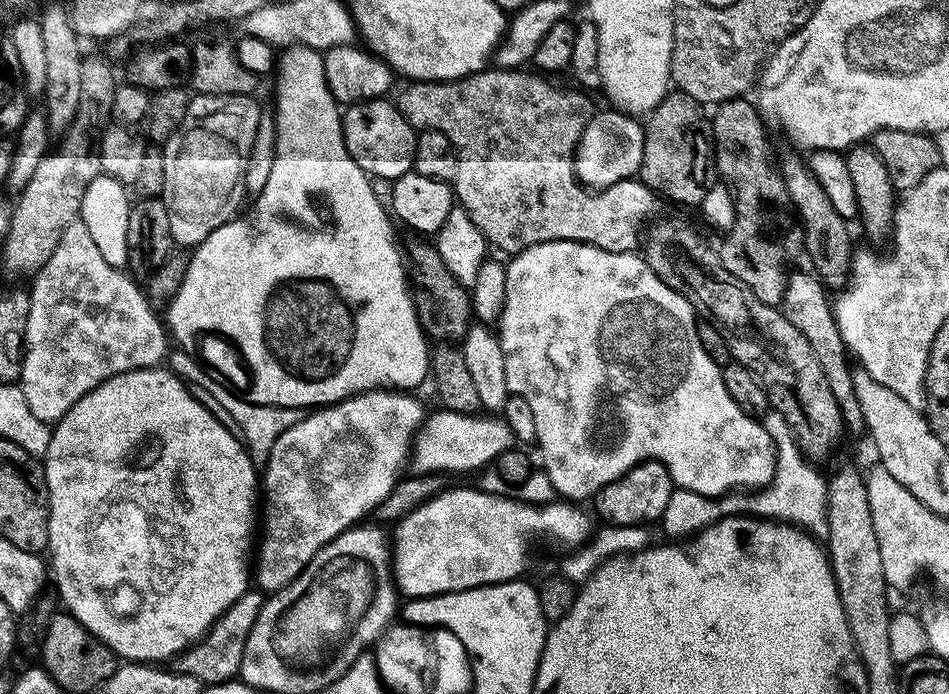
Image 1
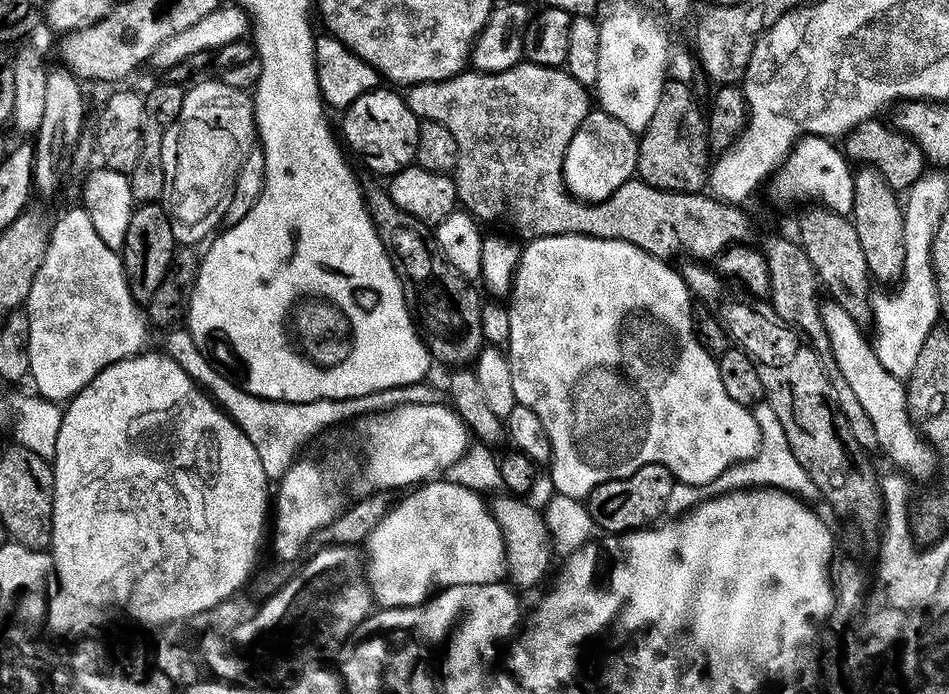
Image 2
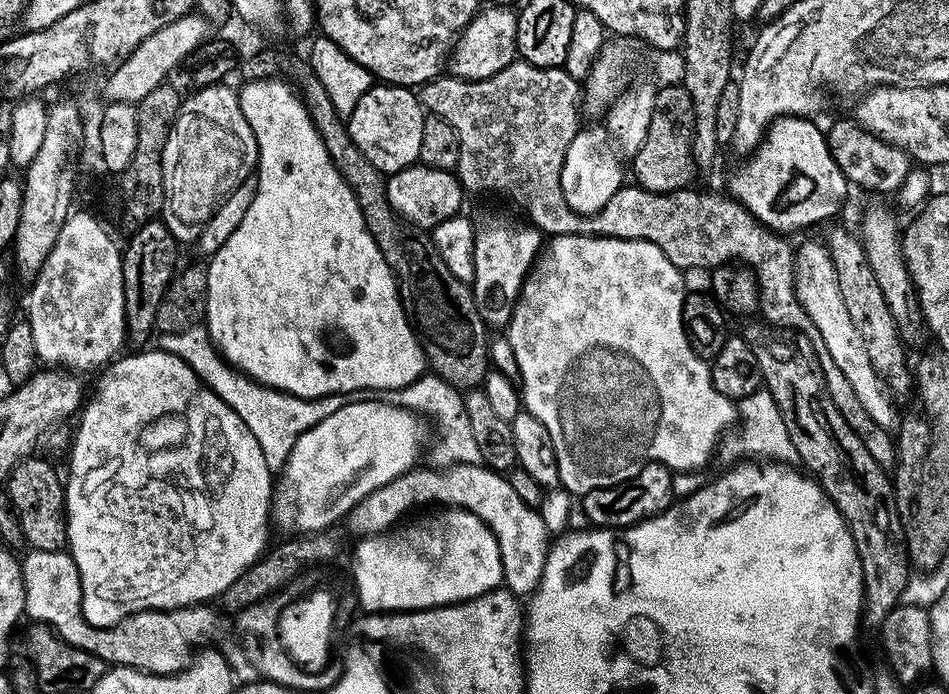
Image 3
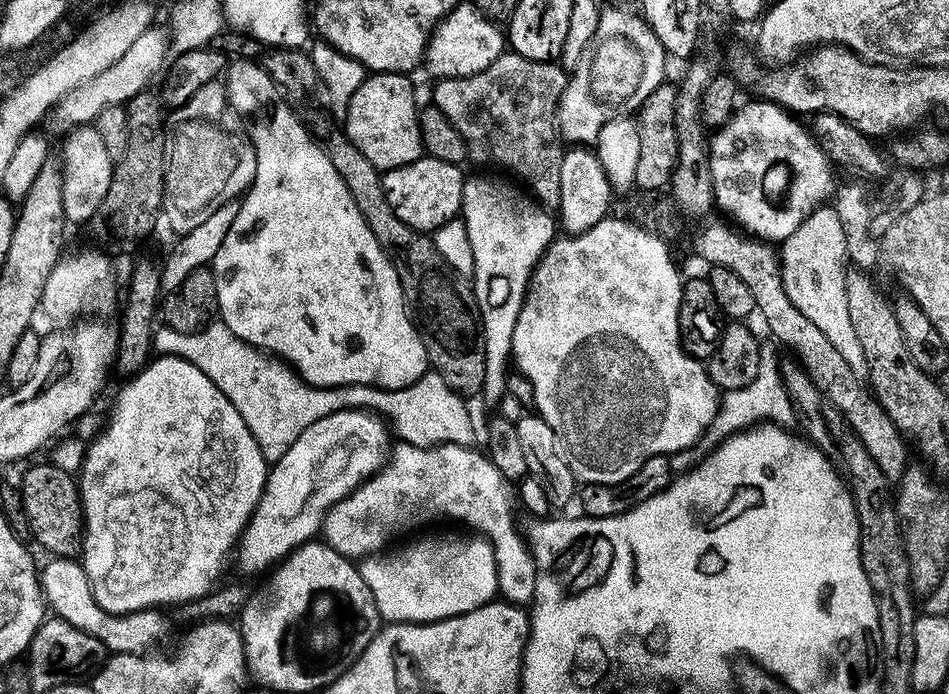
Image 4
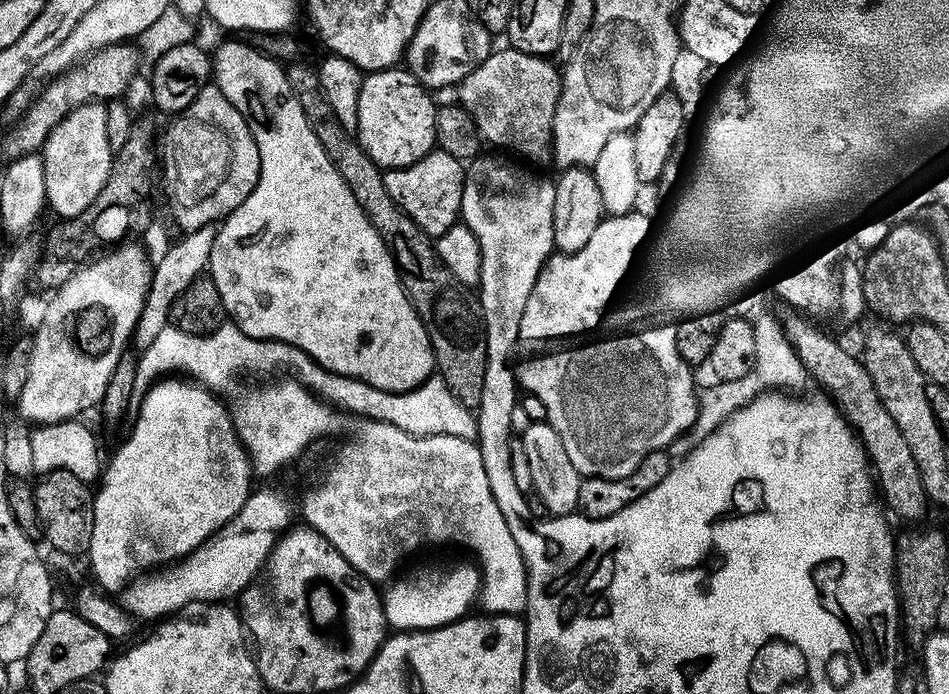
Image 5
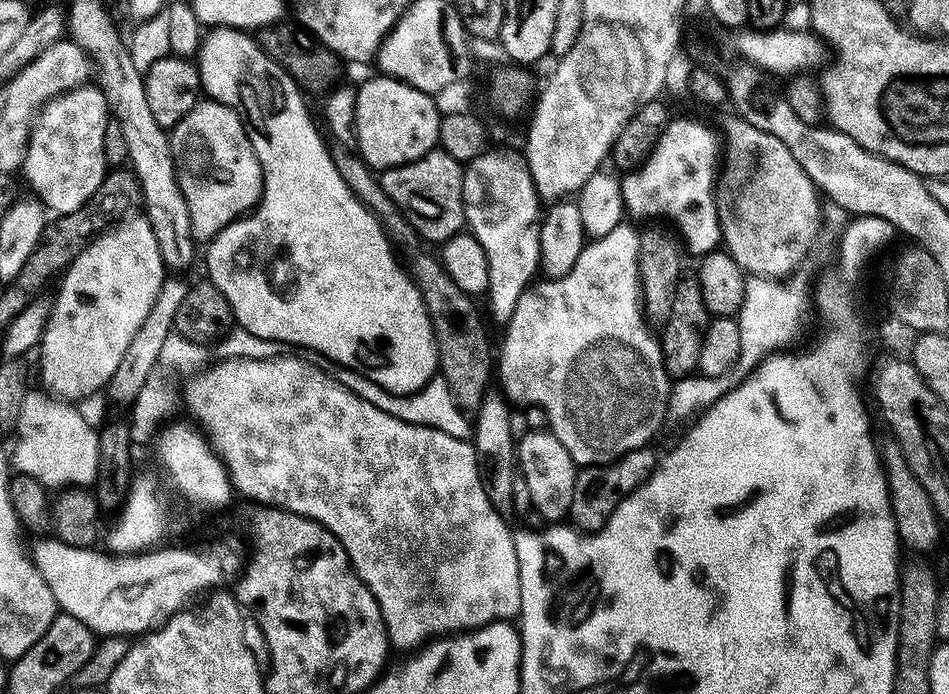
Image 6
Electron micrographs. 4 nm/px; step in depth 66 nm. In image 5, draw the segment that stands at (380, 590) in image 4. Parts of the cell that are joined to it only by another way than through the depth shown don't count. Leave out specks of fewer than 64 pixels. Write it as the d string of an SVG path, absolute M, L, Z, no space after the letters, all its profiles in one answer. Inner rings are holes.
M436 564L433 568L420 568L409 576L401 575L393 579L383 589L384 617L388 620L388 627L392 630L419 630L422 628L440 628L444 624L453 624L462 620L473 611L480 594L480 569L472 564Z

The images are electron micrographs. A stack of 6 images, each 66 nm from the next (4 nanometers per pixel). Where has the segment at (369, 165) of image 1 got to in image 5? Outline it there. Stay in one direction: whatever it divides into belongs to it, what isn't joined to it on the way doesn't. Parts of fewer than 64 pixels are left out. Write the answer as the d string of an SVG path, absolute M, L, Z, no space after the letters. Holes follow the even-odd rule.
M407 67L384 68L380 72L370 72L365 75L362 90L358 94L358 126L355 137L360 141L362 150L370 154L370 158L382 170L390 168L405 168L427 152L436 148L436 110L437 101L432 101L433 93L417 82L414 74Z

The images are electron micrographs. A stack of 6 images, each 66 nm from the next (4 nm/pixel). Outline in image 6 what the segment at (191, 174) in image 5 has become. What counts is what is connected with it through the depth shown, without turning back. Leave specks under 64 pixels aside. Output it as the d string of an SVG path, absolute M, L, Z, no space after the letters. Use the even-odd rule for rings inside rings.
M201 99L170 129L176 178L190 210L190 230L197 242L215 238L227 224L247 216L264 193L264 175L237 109Z

